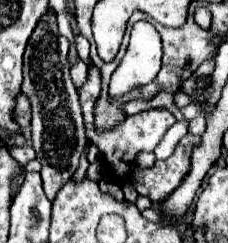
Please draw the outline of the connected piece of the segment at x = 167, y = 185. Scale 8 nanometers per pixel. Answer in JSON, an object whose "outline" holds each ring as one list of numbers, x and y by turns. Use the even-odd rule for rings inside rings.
{"outline":[[186,134,184,138,180,138,170,158,156,160,152,168,134,170,130,180,136,192,148,196,154,204,162,202,168,194,172,194,180,186,184,174,190,168,190,150,196,142,198,142,196,136]]}

